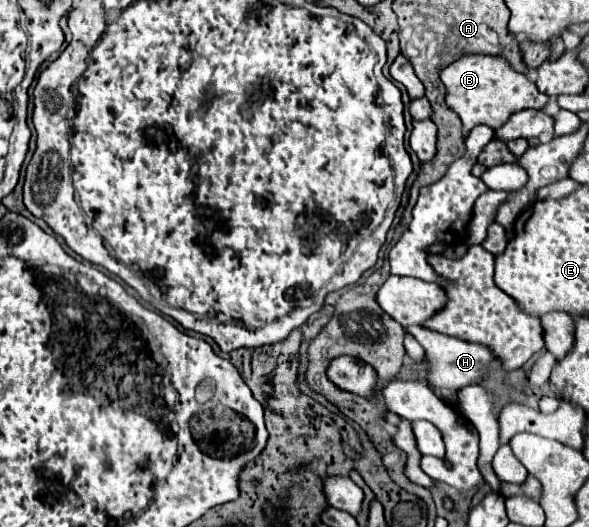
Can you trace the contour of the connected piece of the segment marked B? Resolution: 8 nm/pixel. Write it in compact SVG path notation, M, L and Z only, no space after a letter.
M465 56L441 72L441 82L447 88L447 106L459 114L465 136L475 124L489 124L497 130L515 112L525 108L545 108L549 102L549 96L539 92L535 82L525 74L511 70L507 60L499 56Z

